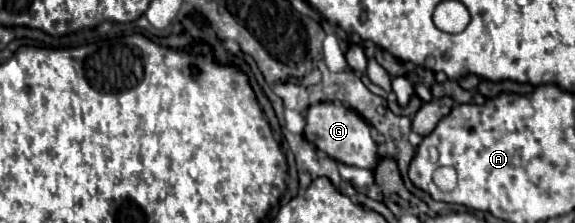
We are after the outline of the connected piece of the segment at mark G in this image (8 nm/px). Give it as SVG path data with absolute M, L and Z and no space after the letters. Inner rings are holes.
M323 102L317 106L311 106L305 112L305 138L315 144L321 152L331 156L337 162L343 162L347 166L357 166L357 168L367 168L373 170L377 168L377 142L371 136L369 124L351 108L339 104L339 102Z

